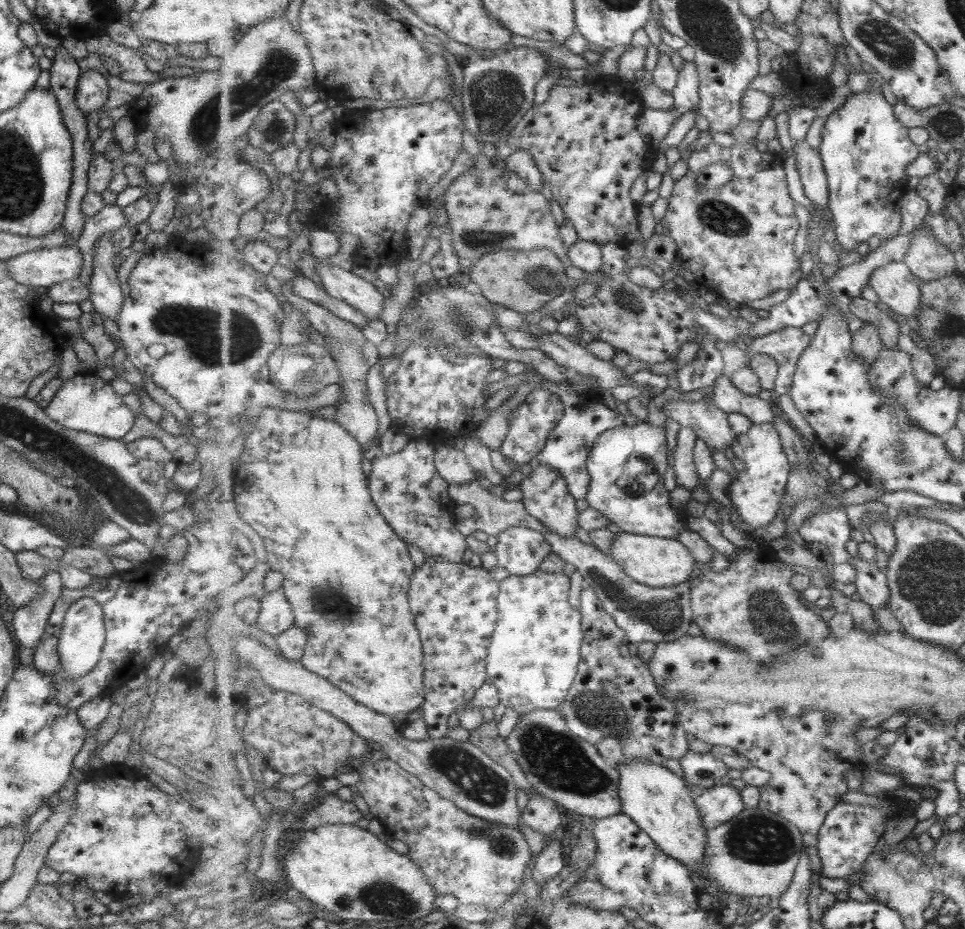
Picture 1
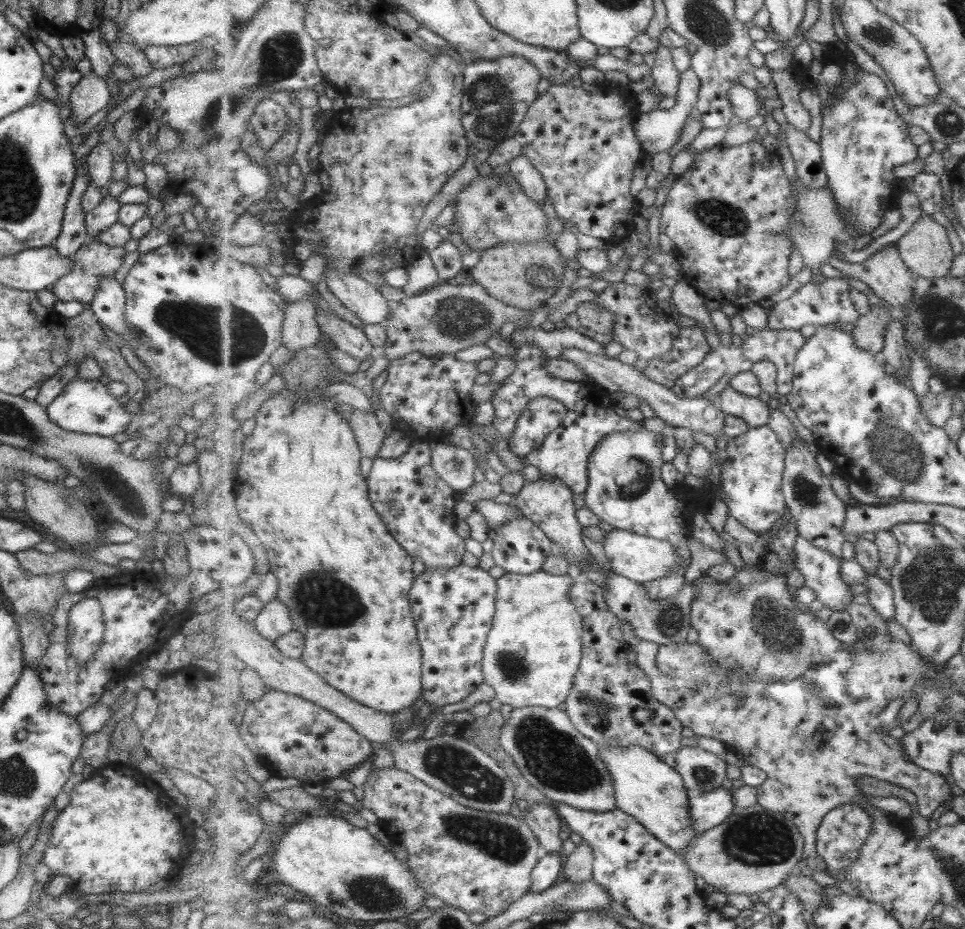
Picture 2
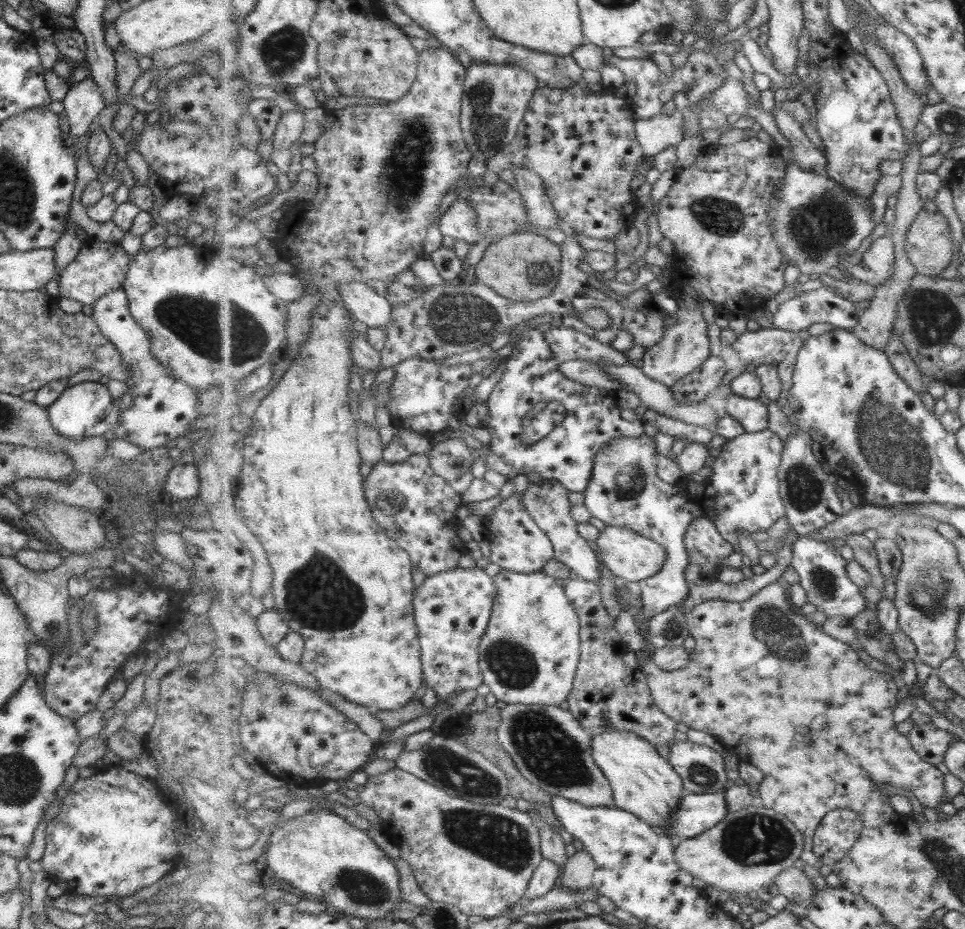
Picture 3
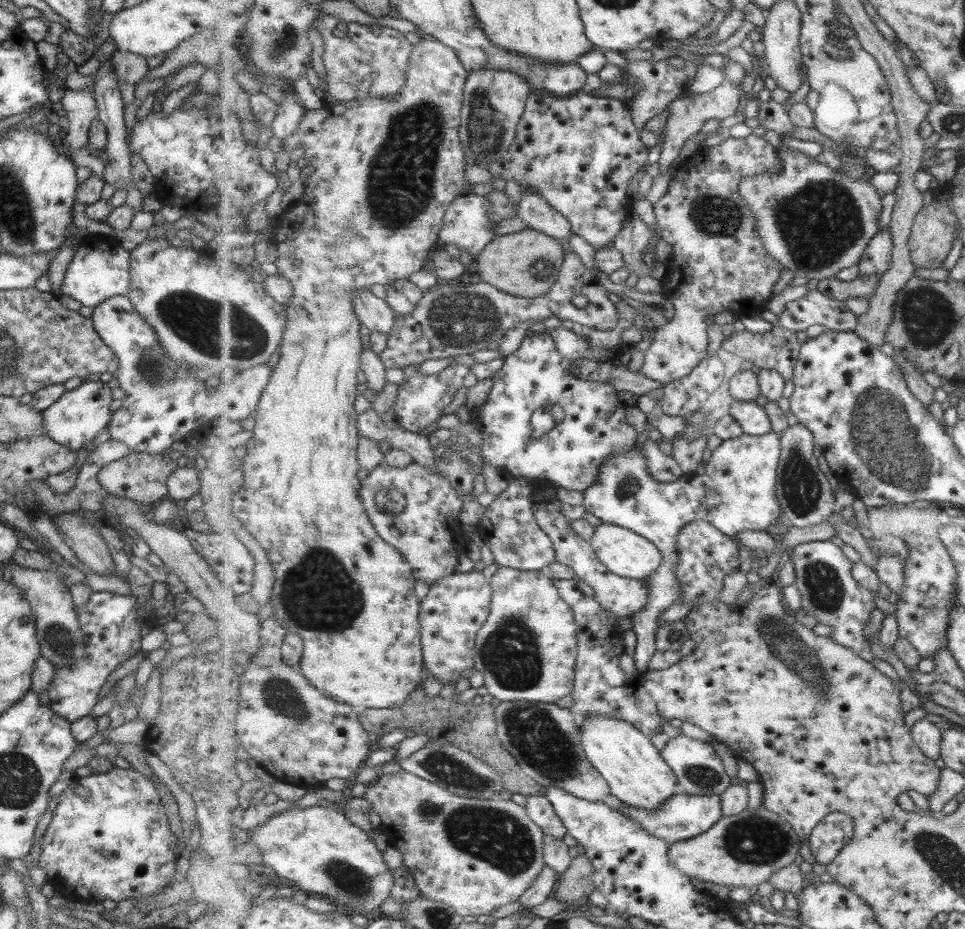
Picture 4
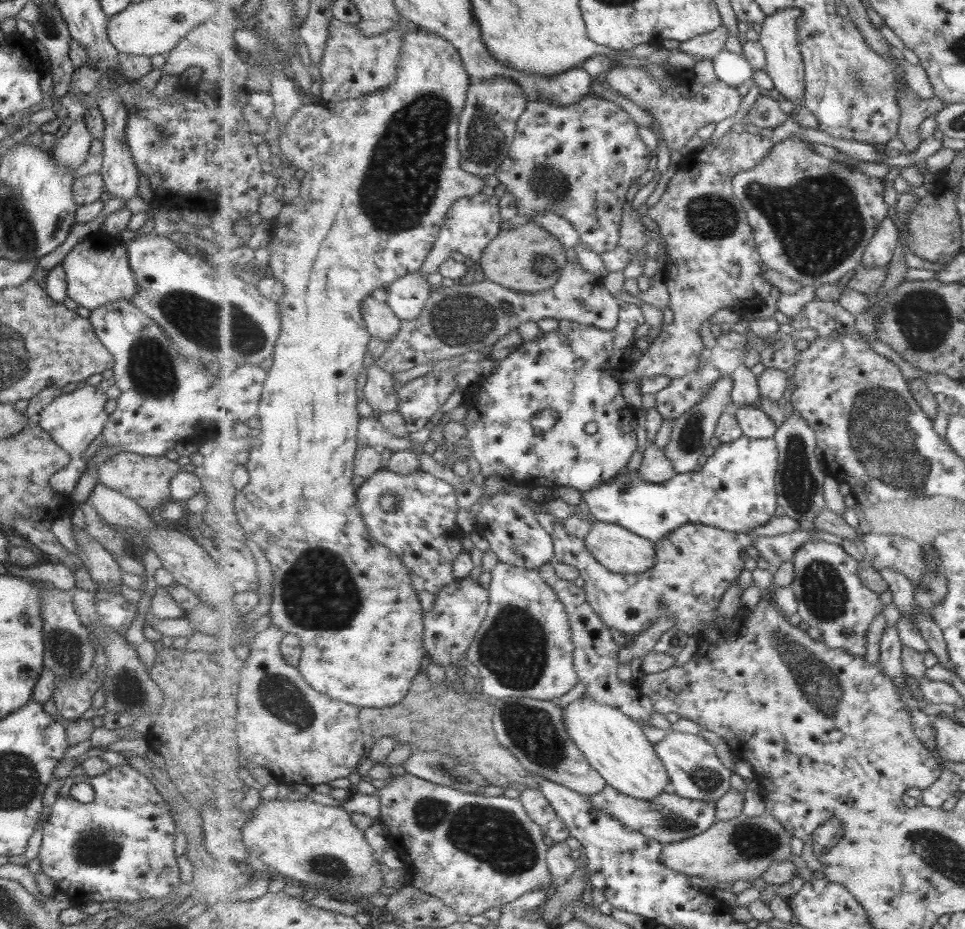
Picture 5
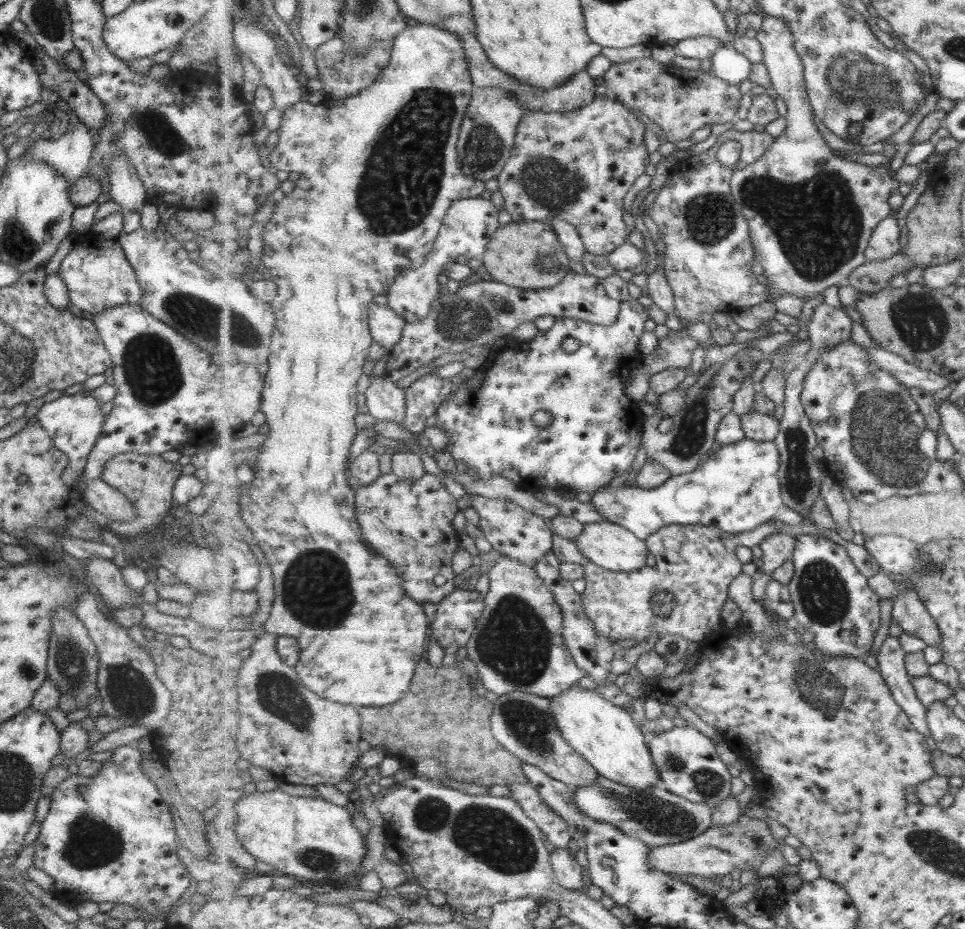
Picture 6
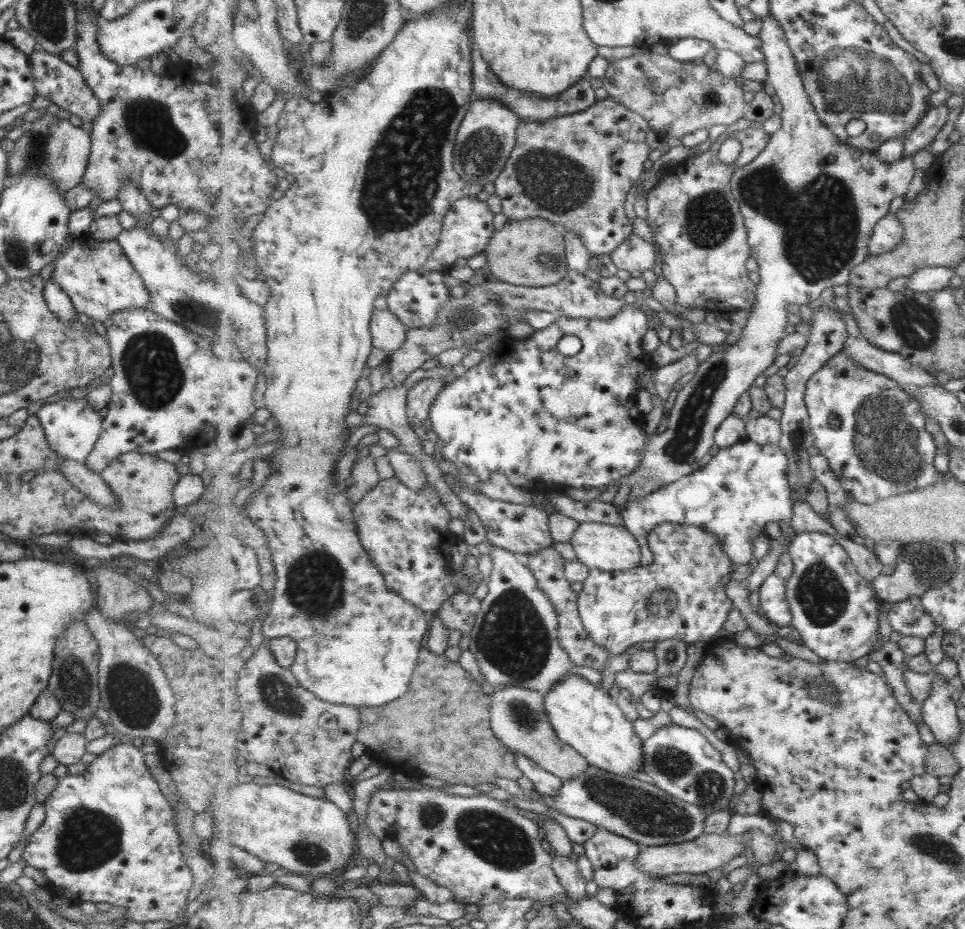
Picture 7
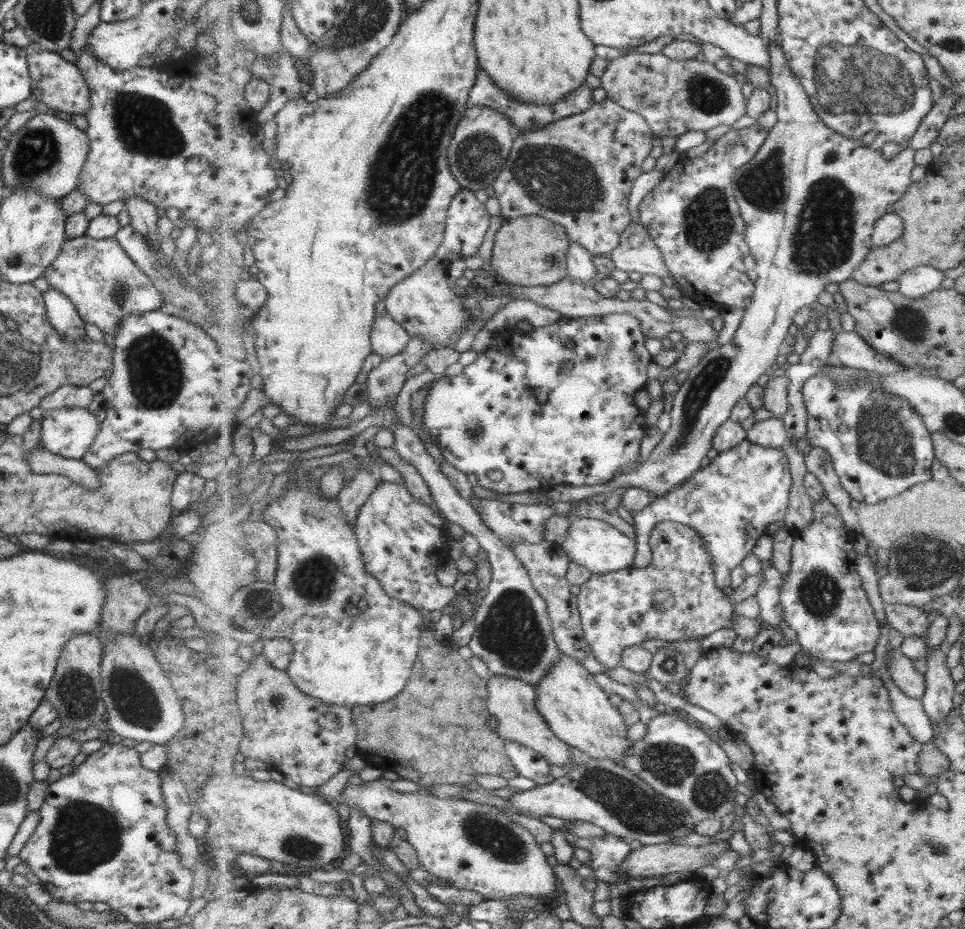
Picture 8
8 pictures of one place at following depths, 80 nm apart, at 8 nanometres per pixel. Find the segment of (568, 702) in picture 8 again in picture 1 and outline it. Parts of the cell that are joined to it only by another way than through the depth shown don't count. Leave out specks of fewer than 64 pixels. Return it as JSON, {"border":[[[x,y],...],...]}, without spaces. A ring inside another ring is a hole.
{"border":[[[635,759],[635,761],[631,761],[631,765],[616,765],[617,772],[619,772],[619,798],[621,805],[621,812],[625,815],[630,816],[638,825],[639,828],[642,828],[647,834],[658,844],[658,847],[662,849],[663,852],[667,853],[669,856],[673,856],[675,859],[683,862],[683,865],[687,865],[687,869],[702,875],[704,879],[708,880],[704,876],[703,868],[701,868],[701,864],[703,859],[706,857],[706,844],[707,844],[707,835],[708,831],[706,826],[703,824],[702,816],[699,814],[698,805],[695,804],[694,799],[692,798],[692,794],[690,791],[690,786],[687,784],[684,778],[679,778],[677,774],[673,774],[671,770],[667,770],[666,767],[657,764],[651,764],[651,762],[639,761],[639,759]]]}

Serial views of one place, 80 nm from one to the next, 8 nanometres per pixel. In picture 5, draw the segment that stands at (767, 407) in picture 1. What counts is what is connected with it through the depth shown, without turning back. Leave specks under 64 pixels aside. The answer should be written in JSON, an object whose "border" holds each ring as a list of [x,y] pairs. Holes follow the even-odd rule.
{"border":[[[747,405],[739,407],[735,415],[745,436],[754,439],[774,438],[778,426],[773,419],[759,407]]]}

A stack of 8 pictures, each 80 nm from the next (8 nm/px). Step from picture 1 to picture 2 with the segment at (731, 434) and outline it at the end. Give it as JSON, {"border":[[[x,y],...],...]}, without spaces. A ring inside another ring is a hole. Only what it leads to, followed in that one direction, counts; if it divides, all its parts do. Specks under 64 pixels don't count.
{"border":[[[579,348],[567,349],[561,356],[563,360],[568,360],[586,370],[586,373],[593,379],[594,385],[602,389],[603,395],[625,392],[625,394],[635,394],[643,403],[648,404],[666,424],[681,426],[696,430],[697,432],[706,432],[714,434],[717,437],[725,438],[724,424],[726,412],[721,408],[713,406],[711,400],[705,398],[681,398],[673,392],[672,388],[665,387],[651,380],[643,371],[639,372],[637,368],[629,364],[624,364],[608,355],[593,354]]]}

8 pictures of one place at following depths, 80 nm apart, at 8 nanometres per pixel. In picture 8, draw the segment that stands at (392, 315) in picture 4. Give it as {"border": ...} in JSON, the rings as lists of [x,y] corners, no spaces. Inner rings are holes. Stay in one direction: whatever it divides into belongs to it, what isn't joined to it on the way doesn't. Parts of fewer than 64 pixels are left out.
{"border":[[[389,314],[377,316],[372,330],[372,348],[383,358],[402,353],[410,343],[411,336]]]}

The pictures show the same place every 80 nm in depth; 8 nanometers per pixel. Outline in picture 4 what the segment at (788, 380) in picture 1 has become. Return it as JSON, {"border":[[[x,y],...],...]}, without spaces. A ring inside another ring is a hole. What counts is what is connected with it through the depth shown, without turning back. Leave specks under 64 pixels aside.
{"border":[[[776,326],[767,334],[733,332],[723,340],[721,347],[757,367],[777,369],[785,381],[792,381],[802,344],[795,331]]]}

